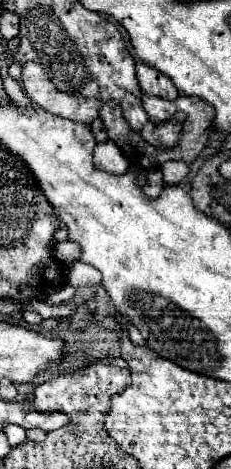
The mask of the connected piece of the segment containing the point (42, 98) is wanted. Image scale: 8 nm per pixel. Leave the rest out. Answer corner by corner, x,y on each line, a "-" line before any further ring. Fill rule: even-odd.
36,62
24,64
22,88
26,90
26,94
30,96
30,100
36,106
40,106
56,116
62,116
62,118
68,118
74,122
82,122
82,124
92,124
92,120
98,118
98,110
102,106
102,102
96,98
82,100
82,98
74,98
66,92
56,90
52,80
42,70
42,66

